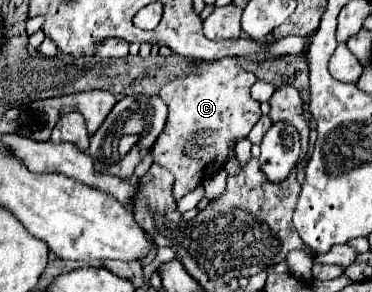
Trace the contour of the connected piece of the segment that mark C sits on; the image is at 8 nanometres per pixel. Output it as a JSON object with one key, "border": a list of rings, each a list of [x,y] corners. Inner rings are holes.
{"border":[[[226,57],[214,63],[202,63],[198,73],[178,77],[158,91],[158,97],[168,105],[170,115],[152,155],[154,163],[166,167],[174,175],[176,201],[192,191],[202,177],[227,162],[230,137],[244,139],[260,119],[260,103],[250,97],[250,87],[254,83],[254,73],[244,71],[234,57]]]}

